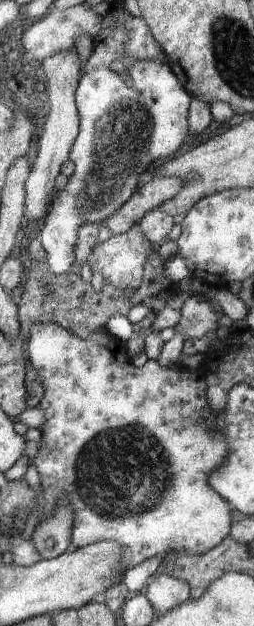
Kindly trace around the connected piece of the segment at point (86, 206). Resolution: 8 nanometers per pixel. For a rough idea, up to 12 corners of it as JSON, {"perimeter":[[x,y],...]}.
{"perimeter":[[104,26],[75,91],[75,170],[37,234],[54,275],[189,134],[194,97]]}

